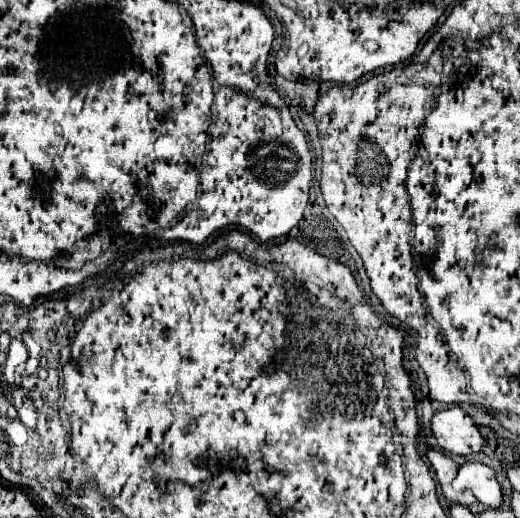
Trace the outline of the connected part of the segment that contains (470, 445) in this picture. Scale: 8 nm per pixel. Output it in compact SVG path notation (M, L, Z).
M451 407L437 413L431 421L437 443L455 455L471 455L481 451L485 439L473 419L461 407Z

